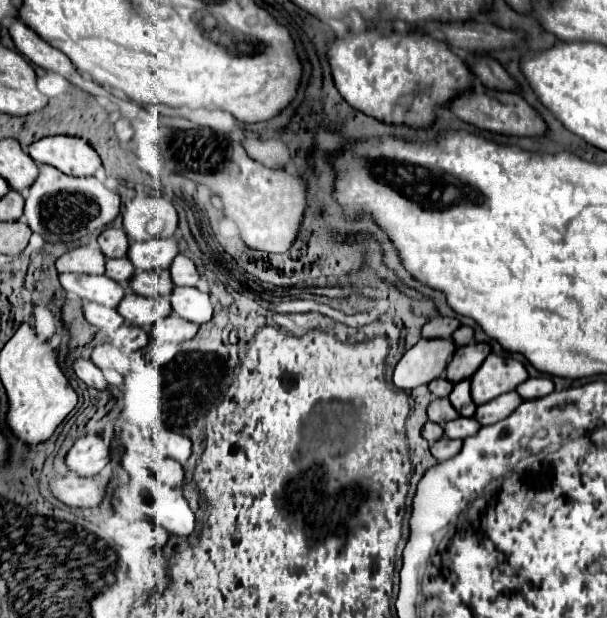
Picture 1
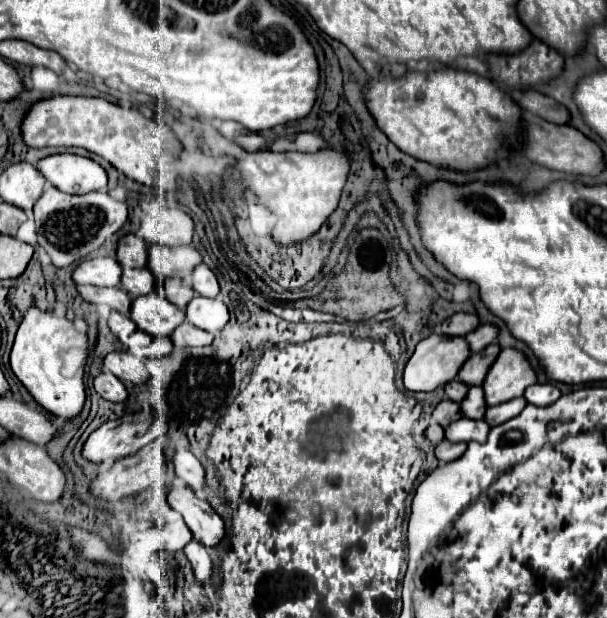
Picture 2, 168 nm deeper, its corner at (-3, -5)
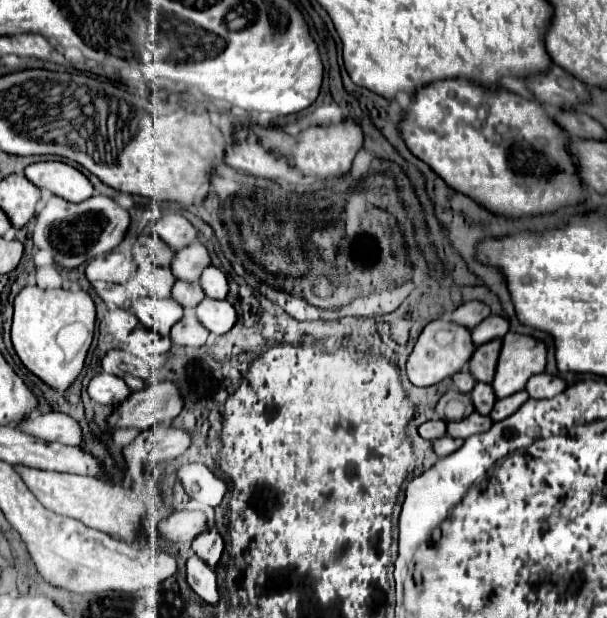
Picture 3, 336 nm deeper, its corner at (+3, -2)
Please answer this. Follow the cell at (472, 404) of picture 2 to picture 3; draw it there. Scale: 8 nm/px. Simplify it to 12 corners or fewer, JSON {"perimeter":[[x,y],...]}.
{"perimeter":[[477,383],[475,411],[489,415],[497,397],[489,383]]}

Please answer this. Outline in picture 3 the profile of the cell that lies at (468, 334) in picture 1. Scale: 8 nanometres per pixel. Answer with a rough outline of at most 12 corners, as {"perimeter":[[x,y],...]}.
{"perimeter":[[491,315],[473,333],[475,347],[503,337],[509,321]]}

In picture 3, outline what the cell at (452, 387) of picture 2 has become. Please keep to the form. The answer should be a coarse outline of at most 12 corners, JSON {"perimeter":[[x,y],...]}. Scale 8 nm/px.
{"perimeter":[[467,369],[453,375],[459,391],[471,393],[477,379]]}

